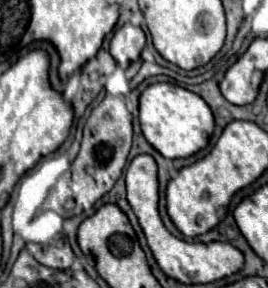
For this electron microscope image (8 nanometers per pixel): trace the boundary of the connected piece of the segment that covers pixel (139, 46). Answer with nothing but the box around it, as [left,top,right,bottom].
[110,23,146,69]

